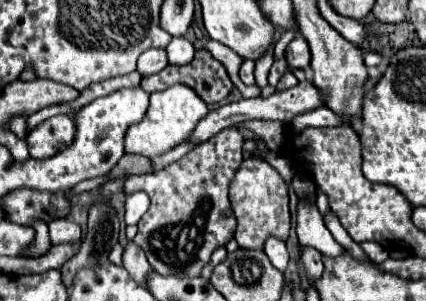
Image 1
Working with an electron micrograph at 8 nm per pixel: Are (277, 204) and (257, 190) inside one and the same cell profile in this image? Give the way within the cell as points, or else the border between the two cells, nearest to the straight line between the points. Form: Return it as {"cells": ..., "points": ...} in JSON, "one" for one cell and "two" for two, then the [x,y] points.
{"cells":"one","points":[[266,199]]}

